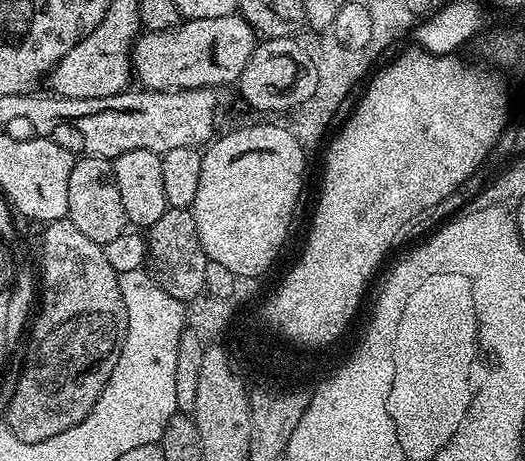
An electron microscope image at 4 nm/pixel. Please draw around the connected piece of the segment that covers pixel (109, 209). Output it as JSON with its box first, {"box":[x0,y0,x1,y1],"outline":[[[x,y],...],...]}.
{"box":[67,154,127,244],"outline":[[[86,154],[85,159],[78,158],[71,169],[71,178],[67,180],[67,217],[79,233],[83,233],[90,241],[105,244],[115,241],[115,237],[126,234],[127,220],[123,201],[119,198],[119,185],[115,185],[115,173],[110,160],[102,159],[99,155]]]}

